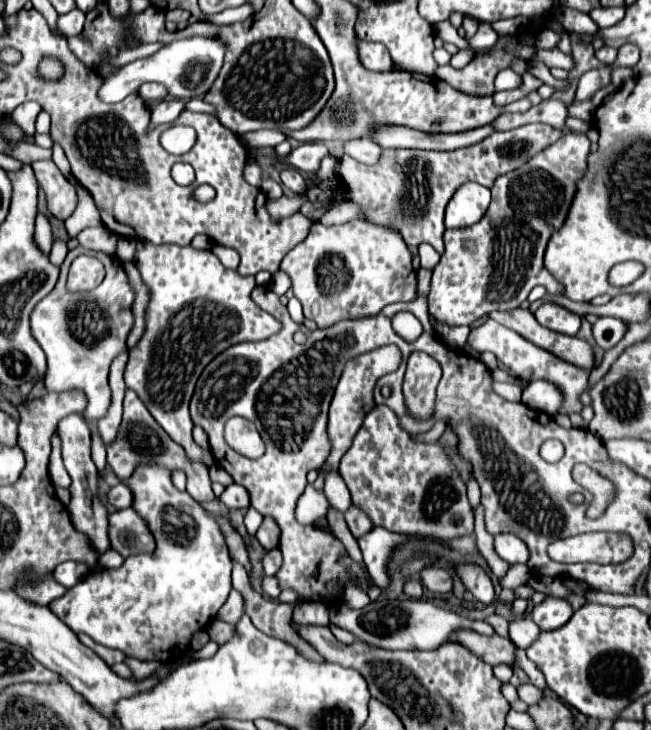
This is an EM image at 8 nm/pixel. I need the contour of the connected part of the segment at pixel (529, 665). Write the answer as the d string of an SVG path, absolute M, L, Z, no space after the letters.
M516 647L516 659L515 666L521 668L526 672L530 678L530 682L535 685L540 690L545 690L548 688L544 675L537 668L537 666L528 659L526 651Z

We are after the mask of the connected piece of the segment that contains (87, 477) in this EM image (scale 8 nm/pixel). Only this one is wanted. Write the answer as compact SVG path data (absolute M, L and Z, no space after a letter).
M73 413L73 415L69 415L61 421L61 425L57 427L57 433L59 433L59 439L61 439L63 465L69 473L69 477L71 477L71 481L73 481L71 487L69 487L71 503L67 505L71 523L79 533L87 535L93 551L97 555L103 555L105 551L111 549L109 535L107 535L109 513L107 513L107 507L99 499L99 475L97 475L97 467L91 459L91 429L85 425L85 421L81 421L79 413L77 415Z

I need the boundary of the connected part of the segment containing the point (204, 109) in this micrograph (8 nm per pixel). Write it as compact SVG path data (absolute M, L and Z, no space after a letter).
M191 99L191 101L187 101L187 109L189 111L199 111L199 113L215 115L215 107L213 105L207 105L203 99Z

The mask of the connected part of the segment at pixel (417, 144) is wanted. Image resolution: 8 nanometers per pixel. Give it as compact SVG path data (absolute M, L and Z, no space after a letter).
M485 125L481 129L471 129L469 133L455 133L455 135L433 135L433 133L421 133L421 131L403 129L403 127L385 127L385 129L377 129L373 139L385 149L455 151L455 149L481 143L491 133L495 133L493 125Z

